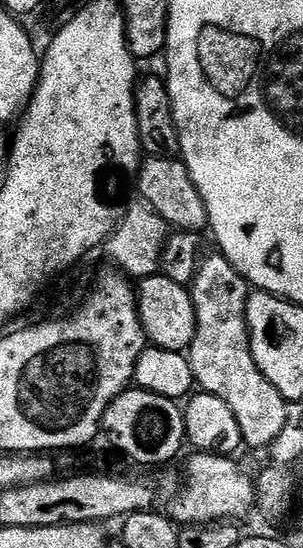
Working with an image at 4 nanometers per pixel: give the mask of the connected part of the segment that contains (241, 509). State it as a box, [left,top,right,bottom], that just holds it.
[170,452,256,524]

